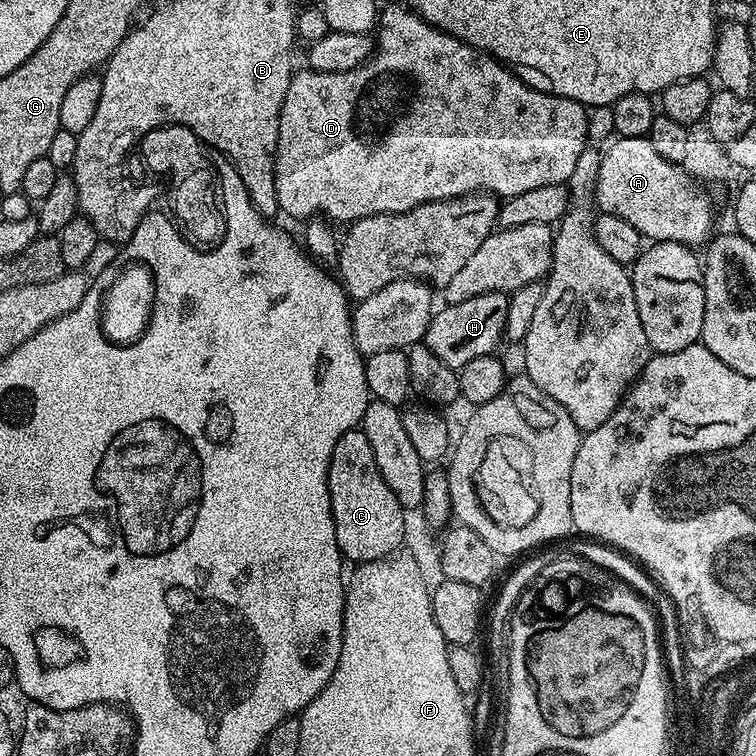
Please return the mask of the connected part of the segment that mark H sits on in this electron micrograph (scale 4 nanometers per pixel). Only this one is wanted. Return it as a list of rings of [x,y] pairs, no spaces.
[[[502,292],[478,294],[478,298],[466,298],[466,302],[445,303],[444,309],[432,317],[424,335],[423,344],[429,347],[446,364],[459,370],[470,362],[470,358],[490,356],[497,351],[496,343],[501,343],[506,326],[508,296]]]

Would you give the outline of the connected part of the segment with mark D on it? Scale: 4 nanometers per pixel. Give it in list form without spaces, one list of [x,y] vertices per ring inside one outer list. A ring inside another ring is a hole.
[[[400,3],[400,4],[392,4],[392,5],[390,5],[390,6],[389,6],[389,8],[388,8],[388,9],[386,9],[386,10],[385,10],[385,12],[384,12],[384,9],[383,9],[383,11],[381,11],[381,12],[380,12],[380,13],[379,13],[379,16],[378,16],[378,20],[379,20],[379,23],[380,23],[380,24],[381,24],[381,25],[382,25],[382,27],[381,27],[381,28],[380,28],[380,29],[379,29],[379,32],[380,32],[380,31],[381,31],[381,32],[380,32],[380,40],[379,40],[379,36],[378,36],[378,43],[377,43],[377,44],[376,44],[376,45],[375,45],[375,48],[374,48],[374,55],[373,55],[373,57],[372,57],[372,59],[371,59],[371,60],[367,60],[367,61],[366,61],[366,63],[365,63],[365,64],[363,64],[363,65],[362,65],[362,66],[358,66],[358,67],[357,67],[357,68],[355,68],[355,69],[354,69],[354,70],[346,70],[346,71],[345,71],[345,72],[314,72],[314,71],[311,71],[311,70],[303,70],[303,71],[304,71],[304,72],[300,72],[300,71],[297,71],[297,72],[296,72],[296,73],[295,73],[295,75],[293,75],[293,77],[292,77],[292,81],[291,81],[291,82],[290,82],[290,86],[289,86],[289,87],[288,87],[288,89],[287,89],[287,90],[286,90],[286,98],[285,98],[285,99],[284,99],[284,105],[283,105],[283,106],[282,106],[282,110],[281,110],[281,111],[280,111],[280,137],[279,137],[279,138],[278,138],[278,146],[277,146],[277,147],[276,147],[276,177],[275,177],[275,178],[274,178],[274,186],[275,186],[275,187],[276,187],[276,193],[277,193],[277,194],[278,194],[278,202],[279,202],[279,203],[280,203],[280,212],[281,212],[281,213],[283,213],[283,215],[285,215],[285,214],[286,214],[286,215],[288,215],[288,216],[293,216],[293,218],[294,218],[294,219],[296,219],[296,220],[300,220],[300,222],[304,222],[304,221],[307,221],[307,220],[308,220],[308,219],[309,219],[309,218],[311,218],[311,217],[315,217],[315,216],[316,216],[316,215],[317,215],[317,214],[319,214],[319,215],[320,215],[320,216],[321,216],[321,217],[324,217],[324,218],[327,218],[327,219],[328,219],[328,220],[329,220],[329,221],[332,221],[332,222],[336,222],[336,220],[344,220],[344,221],[343,221],[343,222],[351,222],[351,221],[353,221],[353,220],[361,220],[361,219],[362,219],[362,218],[366,218],[366,217],[367,217],[367,216],[377,216],[377,215],[378,215],[378,214],[390,214],[390,213],[391,213],[391,212],[405,212],[405,211],[406,211],[406,210],[414,210],[414,206],[422,206],[422,205],[423,205],[423,204],[425,204],[425,203],[426,203],[426,202],[434,202],[434,201],[435,201],[435,200],[450,200],[450,199],[452,199],[452,198],[458,198],[458,197],[459,197],[459,196],[468,196],[468,195],[469,195],[469,194],[471,194],[471,192],[491,192],[491,193],[492,193],[492,195],[493,195],[493,196],[495,196],[495,197],[497,197],[497,198],[507,198],[507,197],[510,197],[510,196],[513,196],[513,195],[514,195],[514,194],[525,194],[525,193],[526,193],[526,192],[527,192],[527,191],[528,191],[528,190],[533,190],[533,189],[537,189],[537,188],[538,188],[538,186],[554,186],[554,185],[555,185],[555,184],[561,184],[561,185],[563,185],[563,184],[564,184],[564,183],[565,183],[565,182],[567,182],[567,180],[568,180],[568,179],[569,179],[569,178],[570,178],[570,174],[574,174],[574,166],[578,166],[578,158],[582,158],[582,154],[583,154],[583,153],[584,153],[584,151],[585,151],[585,150],[586,150],[586,149],[587,149],[587,148],[588,148],[588,147],[589,147],[589,144],[590,144],[590,141],[589,141],[589,138],[588,138],[588,118],[589,118],[589,113],[588,113],[588,112],[587,112],[587,111],[586,111],[586,108],[585,108],[585,105],[583,105],[583,104],[580,104],[580,103],[578,103],[578,102],[577,102],[577,100],[571,100],[571,99],[570,99],[570,98],[566,98],[566,97],[565,97],[565,96],[558,96],[558,95],[555,95],[555,94],[553,94],[553,93],[552,93],[552,92],[551,92],[551,91],[548,91],[548,90],[545,90],[545,92],[539,92],[539,90],[538,90],[538,89],[536,89],[536,88],[531,88],[531,86],[530,86],[530,85],[528,85],[528,84],[527,84],[527,82],[526,82],[526,81],[524,81],[524,80],[519,80],[519,78],[518,78],[518,77],[516,77],[516,76],[515,76],[515,74],[516,74],[516,75],[517,75],[517,73],[516,73],[516,72],[515,72],[515,71],[513,71],[513,69],[512,69],[512,68],[511,68],[511,67],[508,67],[508,66],[505,66],[505,65],[504,65],[504,64],[503,64],[503,63],[501,63],[501,61],[499,61],[499,60],[497,60],[497,59],[496,59],[496,57],[494,57],[494,56],[490,56],[490,55],[488,55],[488,53],[487,53],[487,52],[479,52],[479,51],[478,51],[478,49],[477,49],[477,48],[472,48],[472,47],[471,47],[471,46],[469,46],[469,45],[468,45],[468,44],[463,44],[463,43],[462,43],[462,41],[460,41],[460,40],[459,40],[459,39],[458,39],[458,38],[454,38],[454,37],[453,37],[453,36],[451,36],[451,34],[450,34],[450,33],[448,33],[448,32],[444,32],[444,31],[443,31],[443,30],[442,30],[442,29],[440,29],[440,28],[436,28],[436,27],[435,27],[435,26],[433,26],[433,25],[432,25],[432,24],[427,24],[427,22],[426,22],[426,21],[424,21],[424,19],[423,19],[423,18],[421,18],[421,16],[419,16],[419,15],[418,15],[418,13],[417,13],[417,12],[413,12],[413,11],[411,11],[411,10],[409,10],[409,9],[408,9],[408,8],[407,8],[407,7],[405,7],[405,5],[404,5],[404,4],[403,4],[403,3]]]

